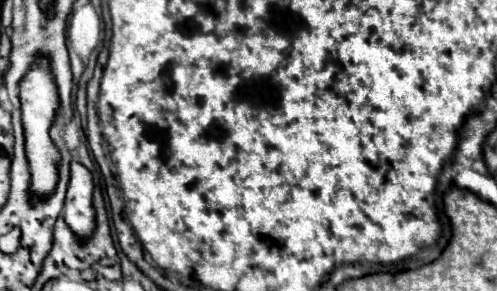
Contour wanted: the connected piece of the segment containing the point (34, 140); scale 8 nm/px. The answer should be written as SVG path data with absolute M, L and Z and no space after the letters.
M42 57L22 79L20 101L22 101L22 123L24 123L24 135L26 135L26 157L28 157L30 173L32 173L30 189L36 195L48 195L56 189L56 181L58 181L56 163L58 163L60 155L48 137L48 129L50 129L56 109L58 109L58 91L56 91L54 79L52 79L50 61L46 57Z

